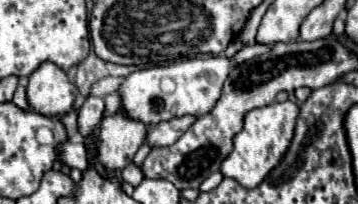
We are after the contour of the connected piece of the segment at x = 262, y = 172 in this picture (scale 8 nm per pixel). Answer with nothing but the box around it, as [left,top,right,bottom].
[221,100,299,188]

